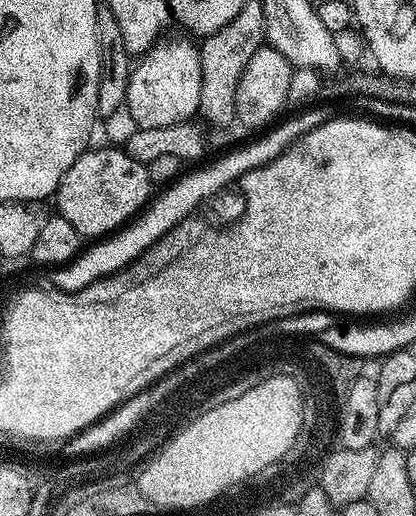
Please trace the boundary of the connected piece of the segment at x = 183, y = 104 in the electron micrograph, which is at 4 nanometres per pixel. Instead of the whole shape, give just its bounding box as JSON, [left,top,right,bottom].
[125,40,201,128]

